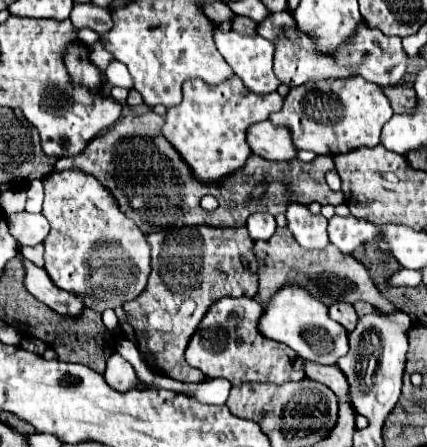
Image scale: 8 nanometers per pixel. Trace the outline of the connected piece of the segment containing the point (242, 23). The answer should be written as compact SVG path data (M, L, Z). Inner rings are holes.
M234 16L232 30L240 32L240 34L256 34L254 26L256 26L256 22L254 22L254 20L250 20L250 18L246 18L246 16Z

